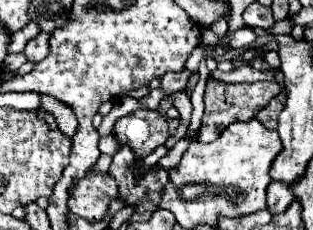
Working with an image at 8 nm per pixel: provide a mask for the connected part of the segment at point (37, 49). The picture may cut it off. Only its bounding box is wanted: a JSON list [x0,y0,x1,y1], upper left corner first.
[22,33,50,63]

